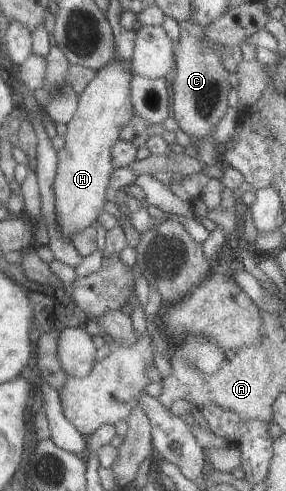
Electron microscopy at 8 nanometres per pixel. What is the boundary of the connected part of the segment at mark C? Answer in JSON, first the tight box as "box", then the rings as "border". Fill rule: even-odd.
{"box":[171,20,233,167],"border":[[[187,20],[178,21],[178,26],[179,38],[173,50],[175,77],[171,85],[171,115],[180,131],[193,141],[189,151],[205,167],[220,159],[215,155],[220,155],[221,147],[210,137],[210,132],[228,107],[226,95],[233,86],[232,75],[221,64],[225,52],[204,42],[204,28]]]}

